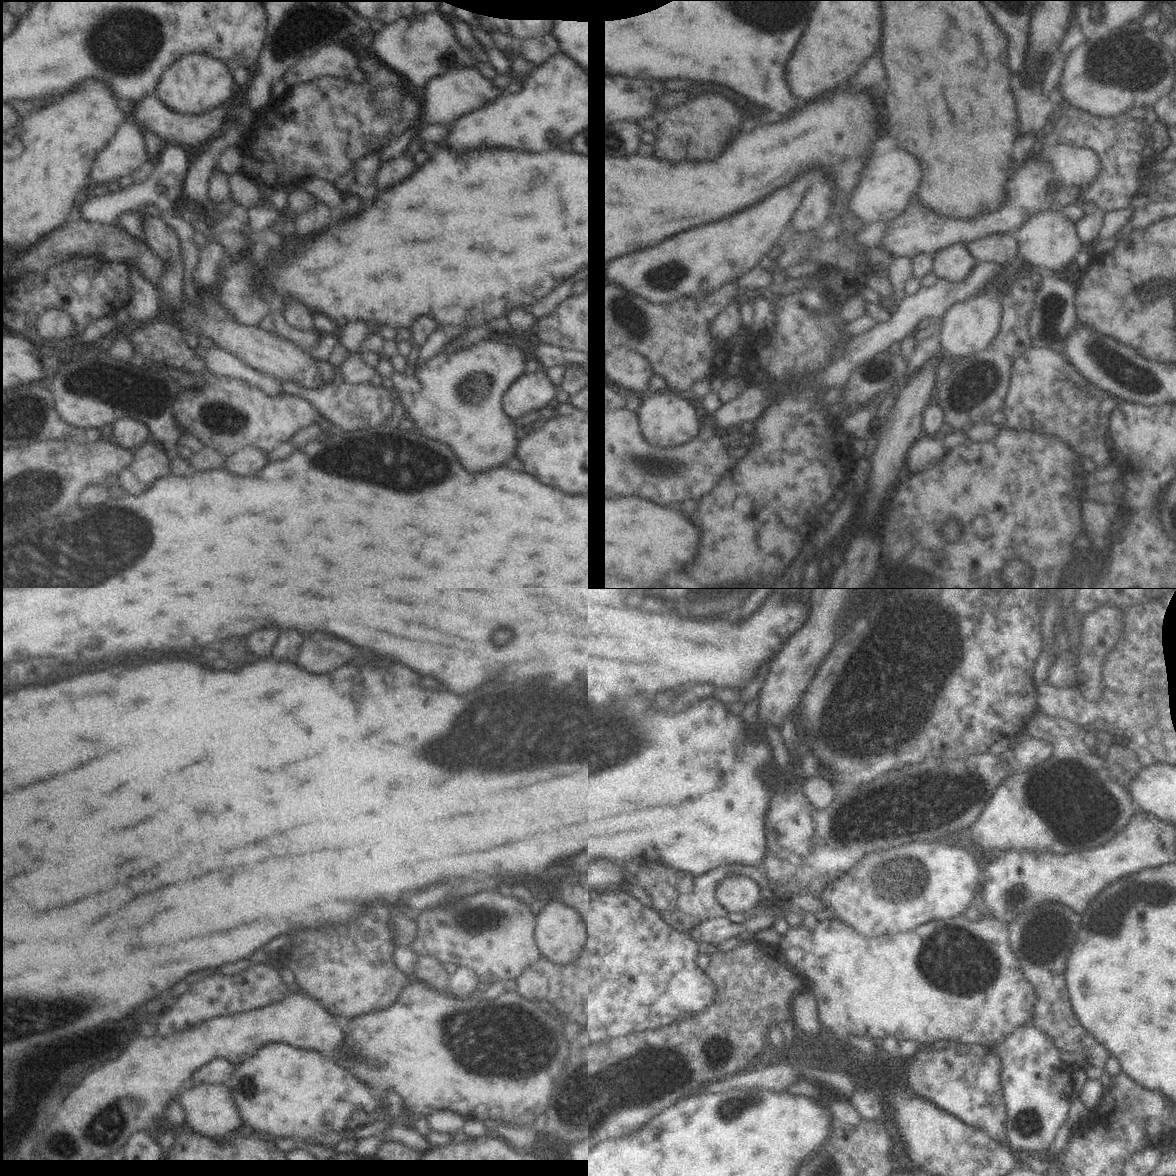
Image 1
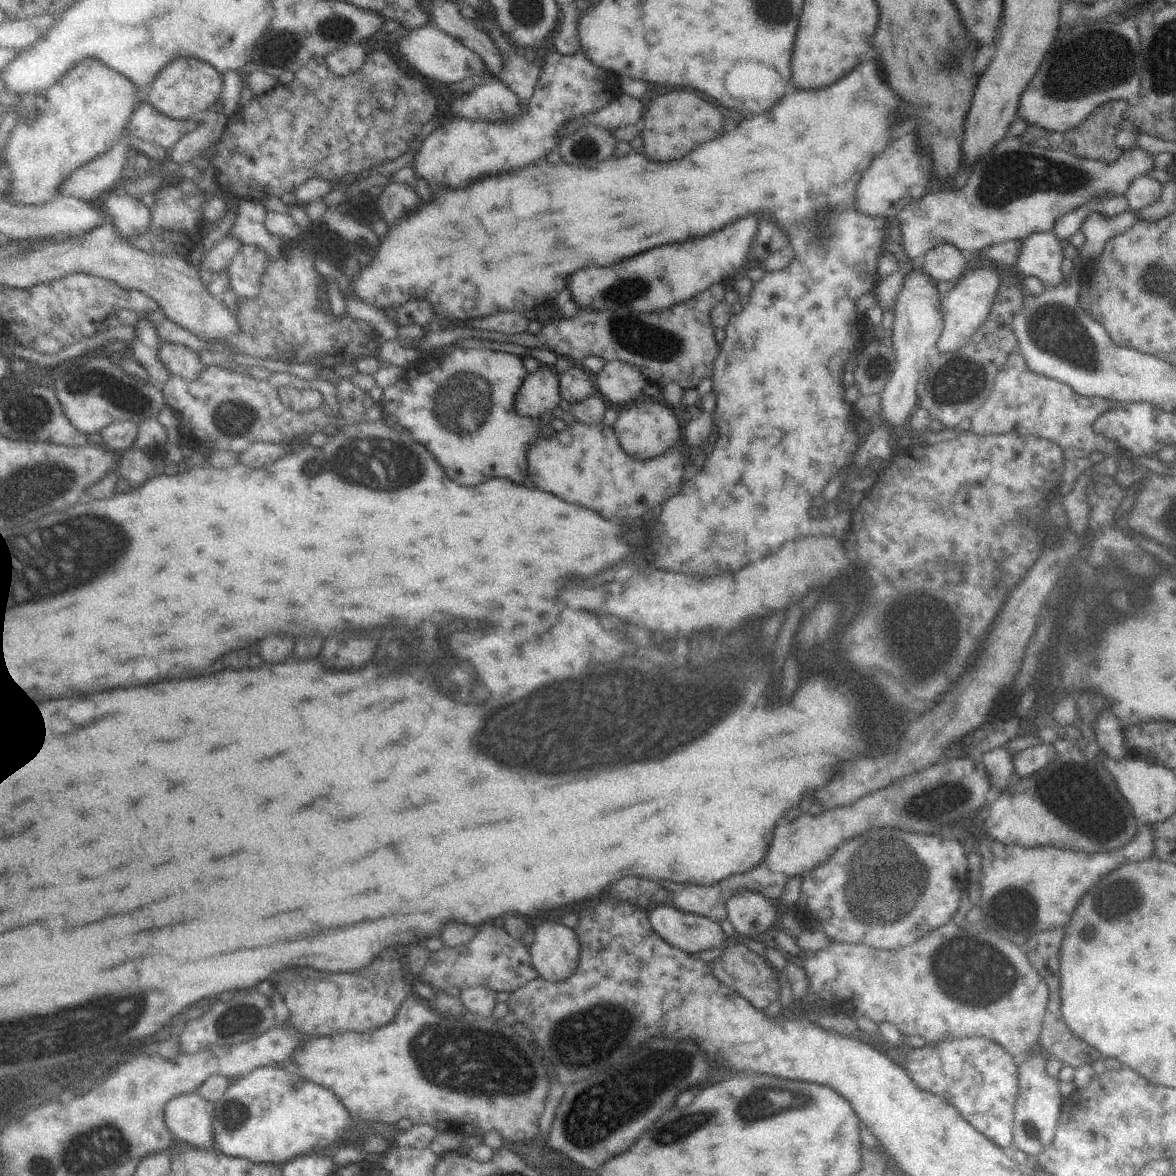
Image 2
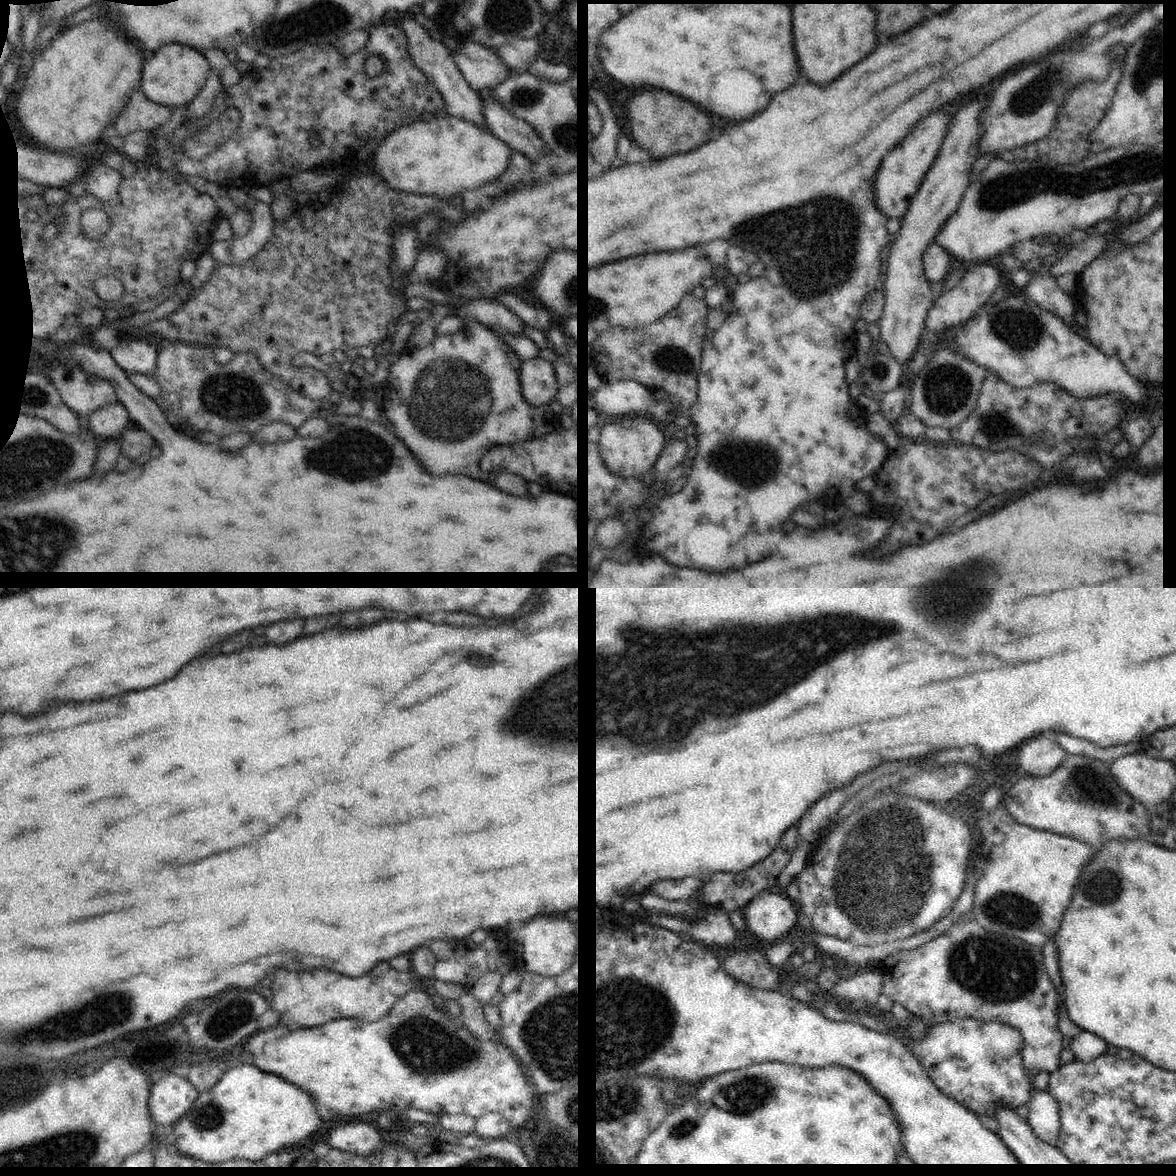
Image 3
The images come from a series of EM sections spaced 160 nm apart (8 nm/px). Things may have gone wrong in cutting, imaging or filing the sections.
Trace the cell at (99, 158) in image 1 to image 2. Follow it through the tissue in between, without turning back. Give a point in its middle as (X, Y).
(92, 183)

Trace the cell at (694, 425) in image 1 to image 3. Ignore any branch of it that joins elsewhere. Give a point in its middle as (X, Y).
(630, 447)

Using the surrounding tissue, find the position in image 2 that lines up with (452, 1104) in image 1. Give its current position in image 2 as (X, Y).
(449, 1121)

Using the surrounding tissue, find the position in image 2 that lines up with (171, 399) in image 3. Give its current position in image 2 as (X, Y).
(182, 415)

